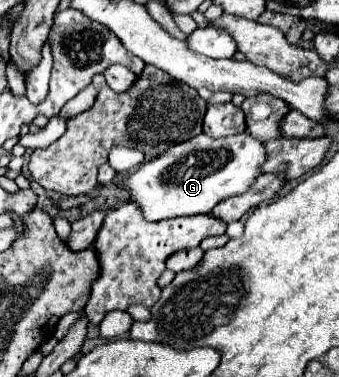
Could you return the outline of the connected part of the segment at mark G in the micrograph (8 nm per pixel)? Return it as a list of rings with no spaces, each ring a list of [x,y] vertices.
[[[249,132],[227,138],[211,138],[207,134],[199,134],[167,148],[153,160],[145,160],[119,184],[129,192],[127,202],[137,204],[145,220],[159,222],[179,216],[209,214],[221,200],[247,192],[247,188],[261,174],[259,168],[263,162],[263,142],[255,140]]]

